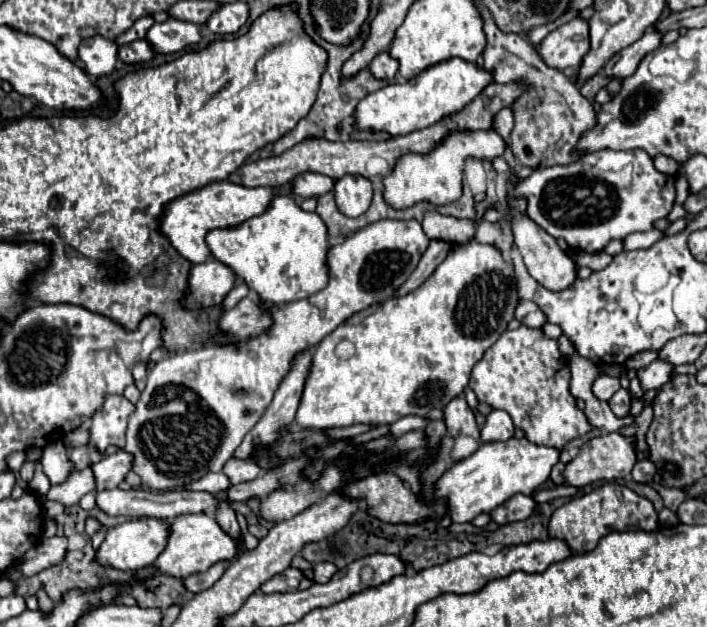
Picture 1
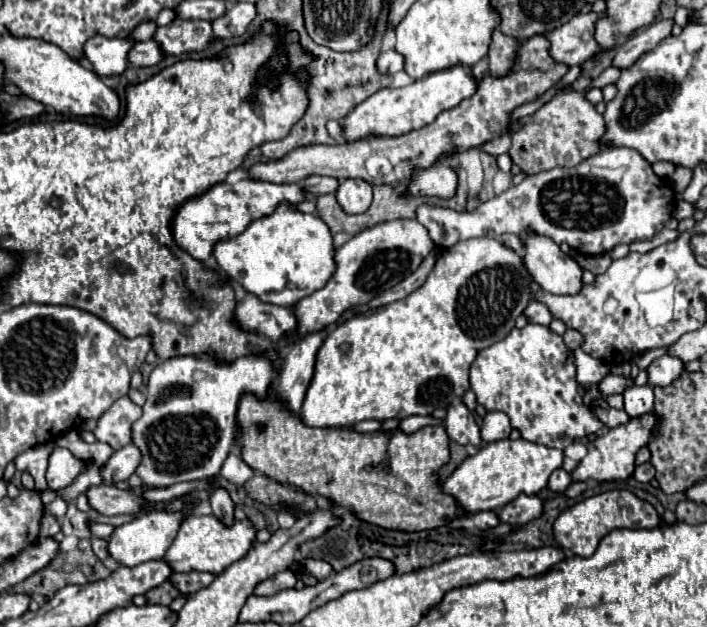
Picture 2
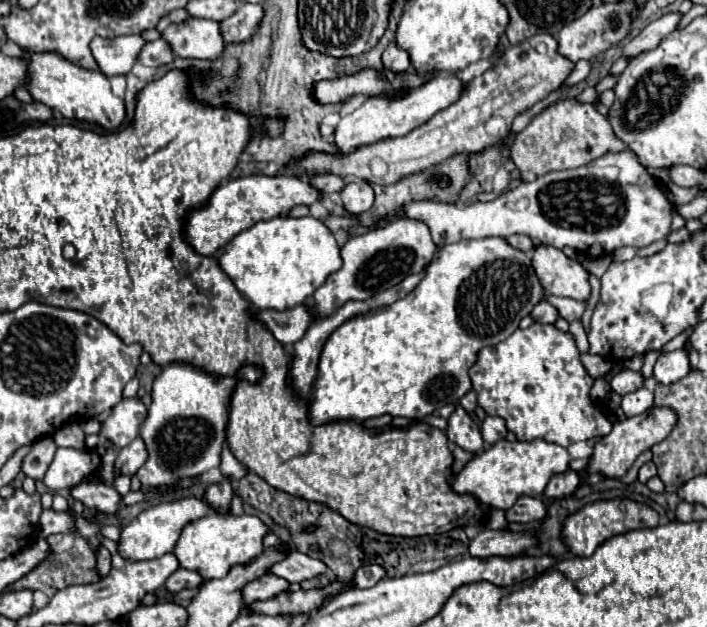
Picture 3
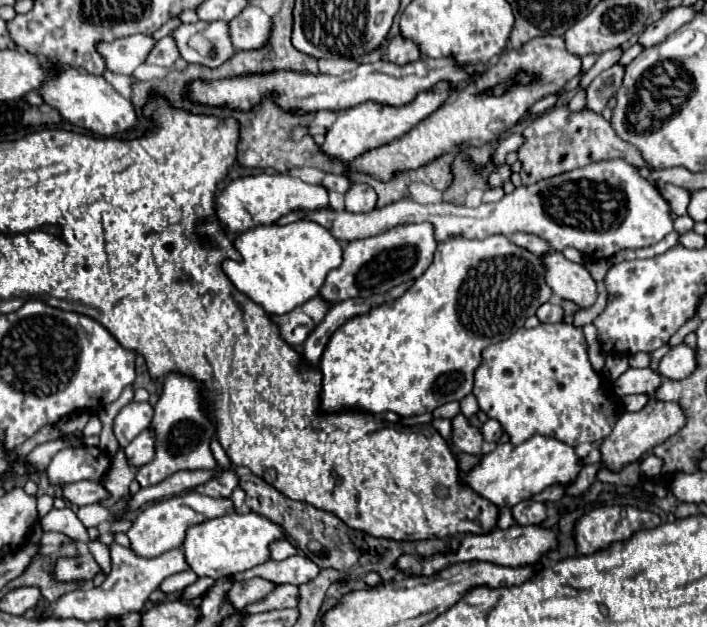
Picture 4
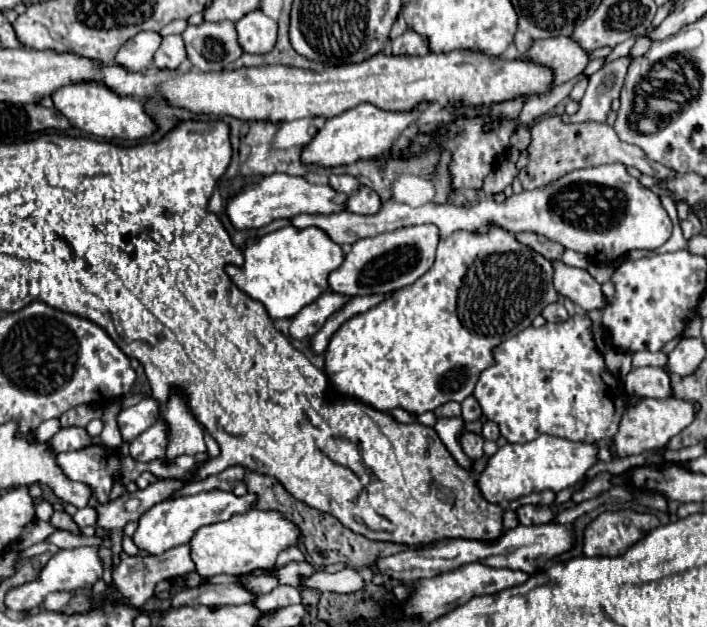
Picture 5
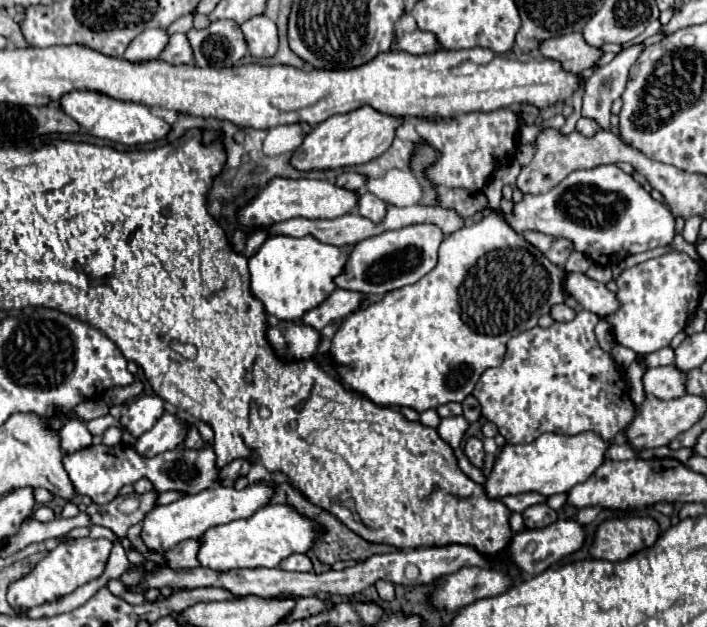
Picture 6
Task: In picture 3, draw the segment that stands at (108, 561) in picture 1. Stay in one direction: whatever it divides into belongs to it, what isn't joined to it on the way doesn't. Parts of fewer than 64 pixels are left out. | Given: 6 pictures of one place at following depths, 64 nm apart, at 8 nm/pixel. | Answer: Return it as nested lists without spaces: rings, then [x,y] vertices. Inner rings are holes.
[[[180,496],[176,500],[168,500],[168,502],[150,506],[146,510],[142,510],[128,526],[122,528],[120,542],[118,542],[120,554],[124,554],[124,558],[128,558],[128,560],[160,558],[166,552],[174,550],[174,546],[188,522],[208,516],[210,510],[214,510],[214,508],[204,498],[196,498],[196,496]]]

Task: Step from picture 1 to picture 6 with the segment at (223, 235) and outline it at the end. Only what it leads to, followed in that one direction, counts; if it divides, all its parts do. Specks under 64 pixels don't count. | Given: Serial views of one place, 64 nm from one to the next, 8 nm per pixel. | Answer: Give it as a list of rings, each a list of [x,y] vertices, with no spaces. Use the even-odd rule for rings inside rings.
[[[272,236],[262,244],[258,254],[248,260],[250,290],[264,304],[270,316],[300,322],[306,312],[318,308],[336,290],[334,278],[344,274],[346,262],[348,258],[338,246],[322,244],[312,236]]]

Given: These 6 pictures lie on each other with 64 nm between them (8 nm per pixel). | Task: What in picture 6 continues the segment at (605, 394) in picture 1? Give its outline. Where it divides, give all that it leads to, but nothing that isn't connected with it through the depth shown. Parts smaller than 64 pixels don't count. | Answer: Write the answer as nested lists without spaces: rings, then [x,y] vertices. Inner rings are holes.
[[[674,364],[662,368],[648,368],[644,372],[644,390],[662,400],[680,398],[686,394],[686,374]]]

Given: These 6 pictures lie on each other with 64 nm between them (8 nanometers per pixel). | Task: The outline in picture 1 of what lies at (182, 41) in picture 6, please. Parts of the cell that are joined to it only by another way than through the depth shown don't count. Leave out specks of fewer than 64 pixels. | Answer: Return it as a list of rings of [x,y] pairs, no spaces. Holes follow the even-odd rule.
[[[136,40],[136,42],[130,42],[128,46],[120,46],[120,60],[124,60],[126,64],[150,62],[152,56],[154,56],[154,50],[146,40]]]

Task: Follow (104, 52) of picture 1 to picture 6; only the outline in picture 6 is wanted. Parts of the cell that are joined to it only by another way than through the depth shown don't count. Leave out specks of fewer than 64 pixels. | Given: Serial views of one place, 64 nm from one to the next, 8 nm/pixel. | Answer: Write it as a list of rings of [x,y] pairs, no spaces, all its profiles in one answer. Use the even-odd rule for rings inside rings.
[[[162,28],[144,30],[144,34],[138,34],[132,40],[132,46],[128,46],[128,50],[124,52],[124,58],[130,62],[154,60],[168,46],[168,40],[170,40],[170,34]]]

